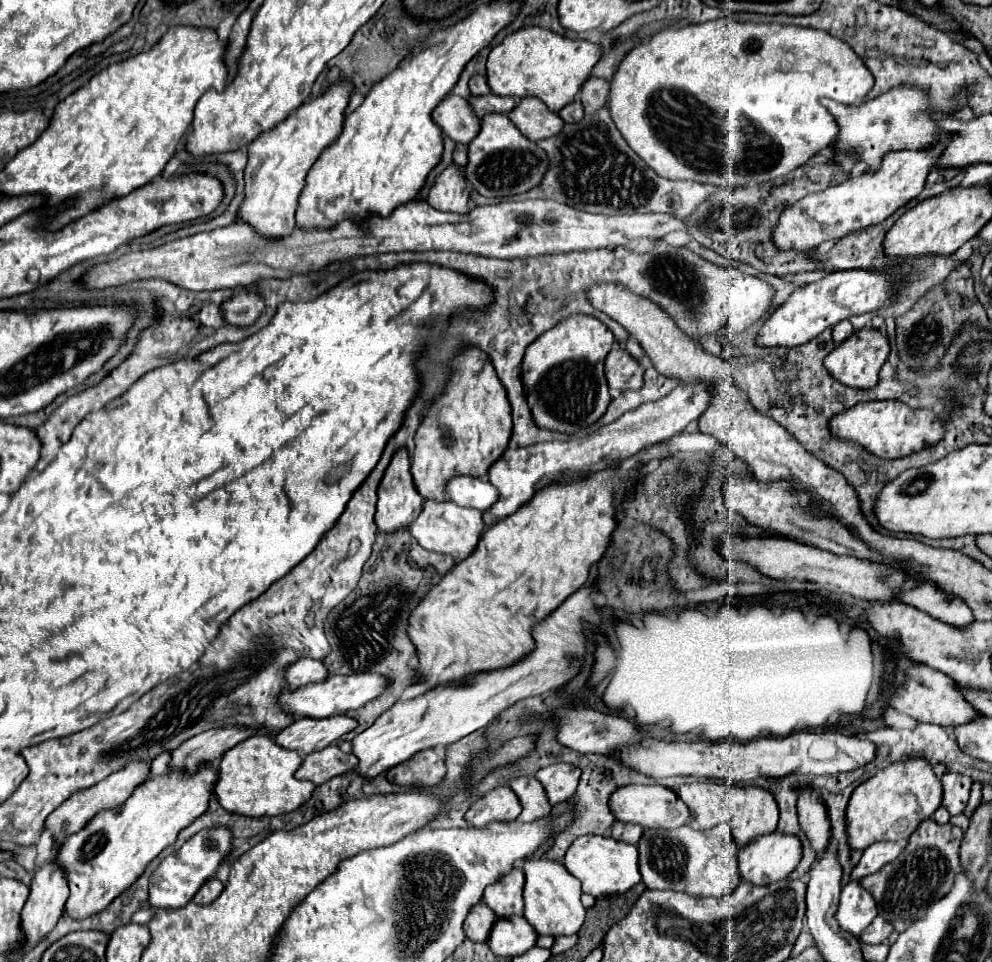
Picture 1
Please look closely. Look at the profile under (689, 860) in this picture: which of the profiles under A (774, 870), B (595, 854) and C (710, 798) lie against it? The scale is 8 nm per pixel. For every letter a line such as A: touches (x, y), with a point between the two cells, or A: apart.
A: touches (737, 865)
B: touches (638, 865)
C: touches (717, 825)

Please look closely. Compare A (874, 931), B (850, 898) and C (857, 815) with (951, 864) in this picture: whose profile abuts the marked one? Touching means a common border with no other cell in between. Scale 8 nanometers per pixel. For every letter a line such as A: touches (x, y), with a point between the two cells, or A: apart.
A: touches (887, 921)
B: touches (870, 895)
C: touches (918, 825)

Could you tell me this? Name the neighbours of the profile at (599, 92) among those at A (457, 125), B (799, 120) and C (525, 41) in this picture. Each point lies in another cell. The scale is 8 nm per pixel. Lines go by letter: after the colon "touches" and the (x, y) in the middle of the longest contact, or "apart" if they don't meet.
A: apart
B: touches (608, 92)
C: touches (582, 84)

